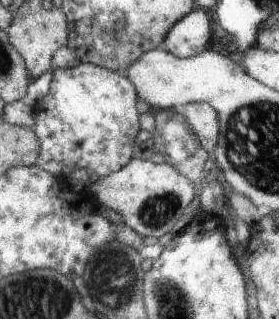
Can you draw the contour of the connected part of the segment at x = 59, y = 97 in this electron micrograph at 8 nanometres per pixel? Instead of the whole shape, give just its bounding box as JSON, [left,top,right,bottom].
[35,62,140,177]

